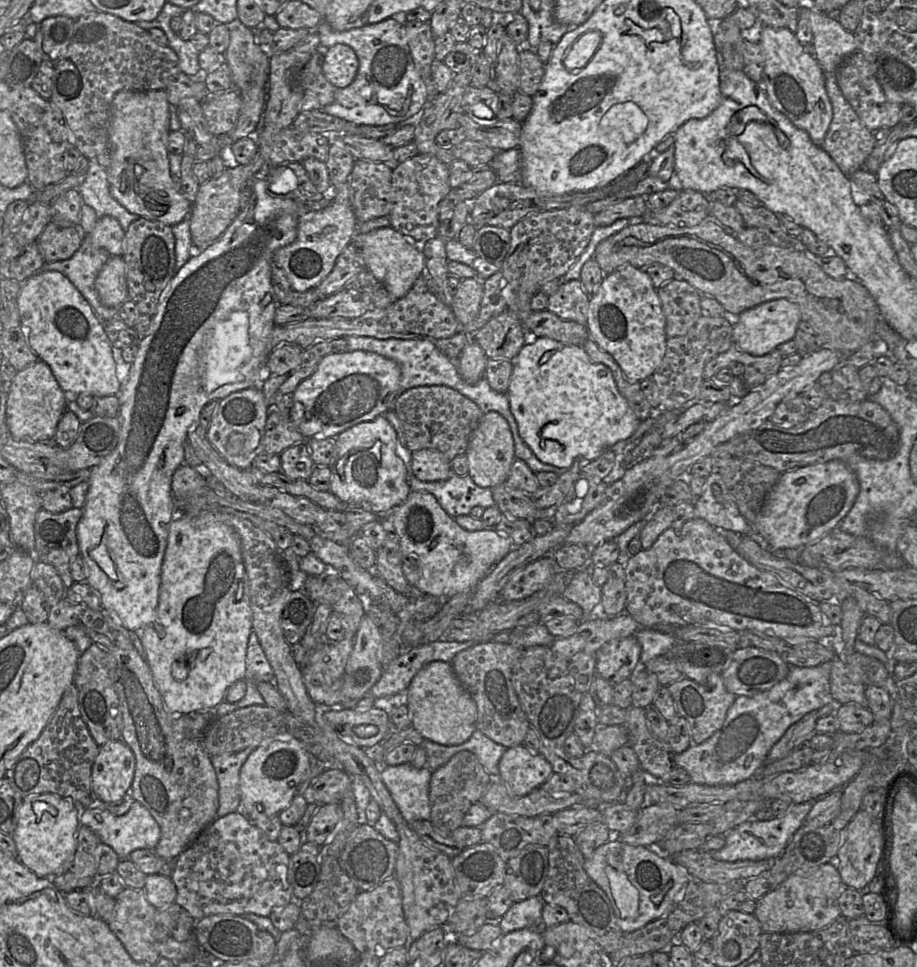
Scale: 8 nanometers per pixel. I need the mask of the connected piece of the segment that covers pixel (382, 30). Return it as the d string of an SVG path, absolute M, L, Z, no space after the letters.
M390 17L360 28L336 31L322 19L315 30L320 36L321 48L328 49L336 44L346 44L355 51L359 60L359 68L354 81L345 88L337 88L334 102L323 107L321 111L356 125L371 126L400 123L422 111L428 101L426 83L415 67L403 25Z

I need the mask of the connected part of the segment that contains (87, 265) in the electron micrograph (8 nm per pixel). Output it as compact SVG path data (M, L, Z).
M83 237L80 248L71 258L45 263L40 271L58 271L66 276L91 305L104 326L105 321L119 317L118 309L106 307L100 302L94 285L109 258L106 250L93 247L89 237Z

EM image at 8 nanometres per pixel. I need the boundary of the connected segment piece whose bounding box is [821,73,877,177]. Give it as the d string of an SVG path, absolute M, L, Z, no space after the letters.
M834 73L825 74L825 89L832 104L832 120L821 147L841 171L849 177L856 170L864 168L864 163L877 142L873 132L865 127L855 110L843 96Z

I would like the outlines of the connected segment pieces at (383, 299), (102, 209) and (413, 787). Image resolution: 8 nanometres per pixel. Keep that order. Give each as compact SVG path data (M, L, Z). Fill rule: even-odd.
M365 268L342 289L308 307L309 317L324 319L335 317L357 318L366 312L384 309L394 300L384 285Z
M89 161L89 168L84 182L78 188L84 204L92 207L99 218L115 218L126 232L130 224L140 216L130 213L110 194L107 168L95 161Z
M410 763L381 766L381 780L408 824L417 820L430 819L431 774L432 771L428 768L418 769Z

